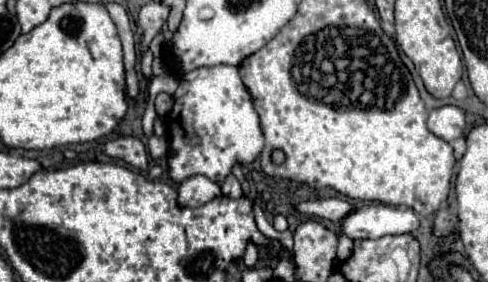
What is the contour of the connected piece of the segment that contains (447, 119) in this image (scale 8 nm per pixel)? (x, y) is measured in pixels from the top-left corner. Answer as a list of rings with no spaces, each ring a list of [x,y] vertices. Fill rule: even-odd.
[[[454,105],[436,107],[428,115],[428,129],[444,141],[462,137],[464,127],[466,127],[466,119],[464,119],[464,111],[460,107],[454,107]]]

